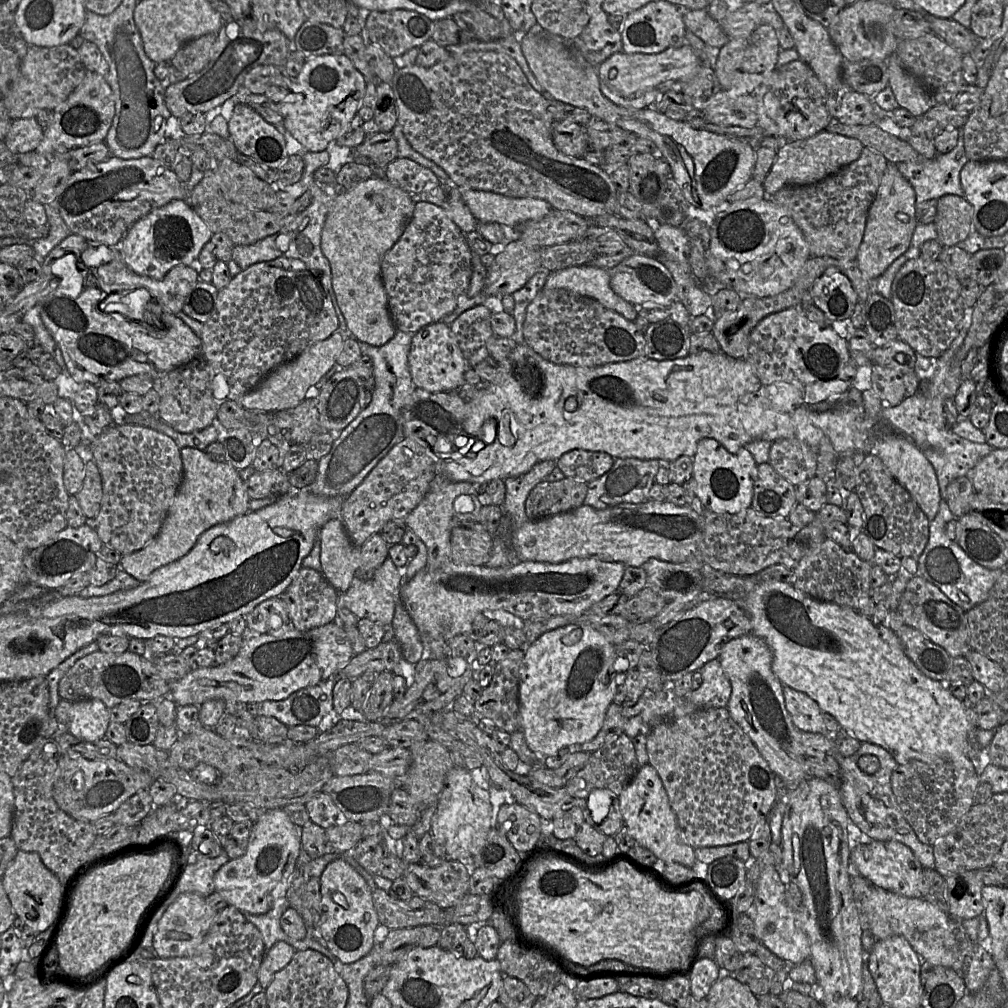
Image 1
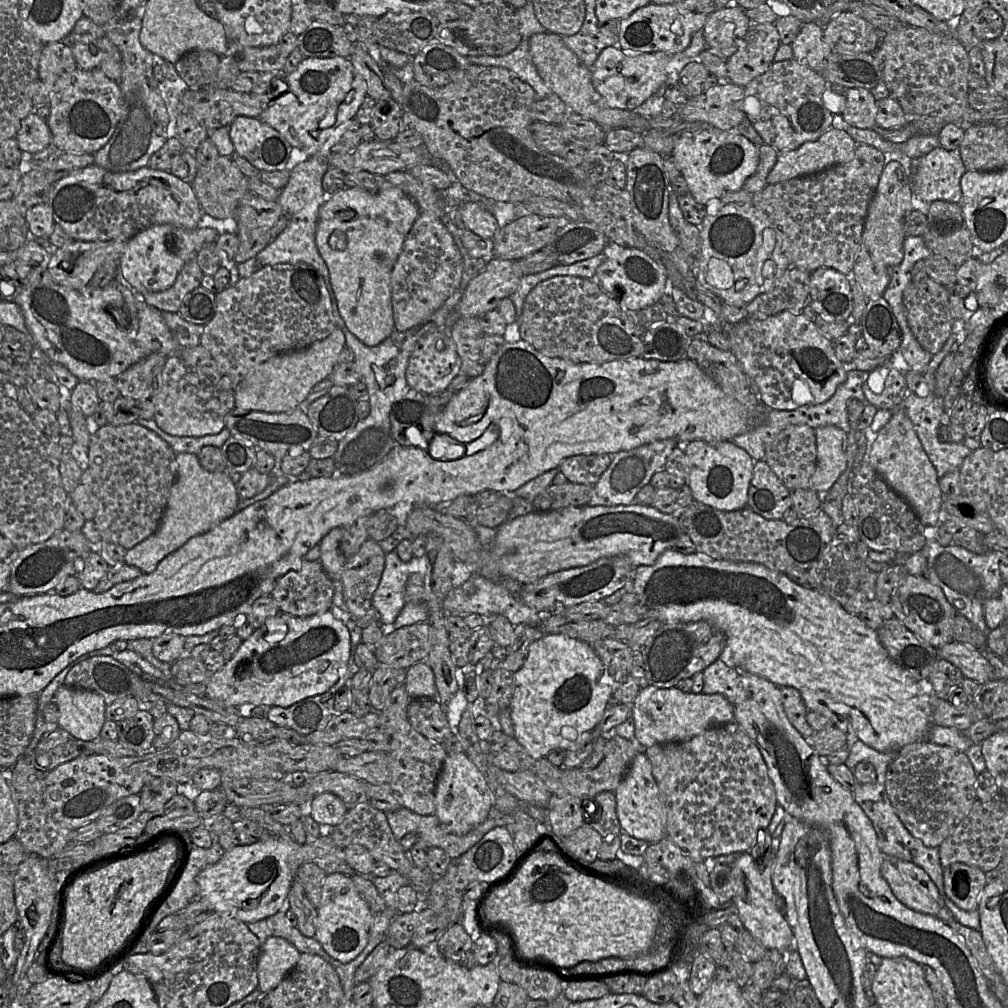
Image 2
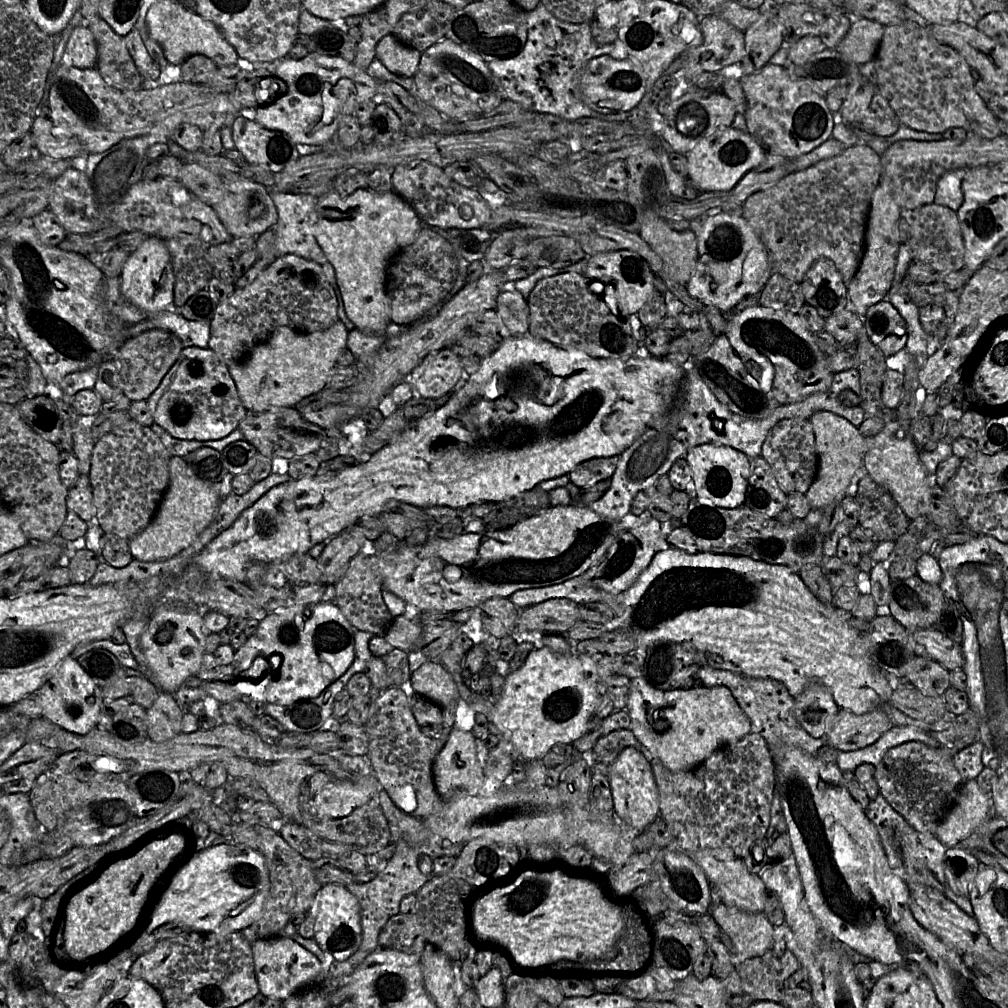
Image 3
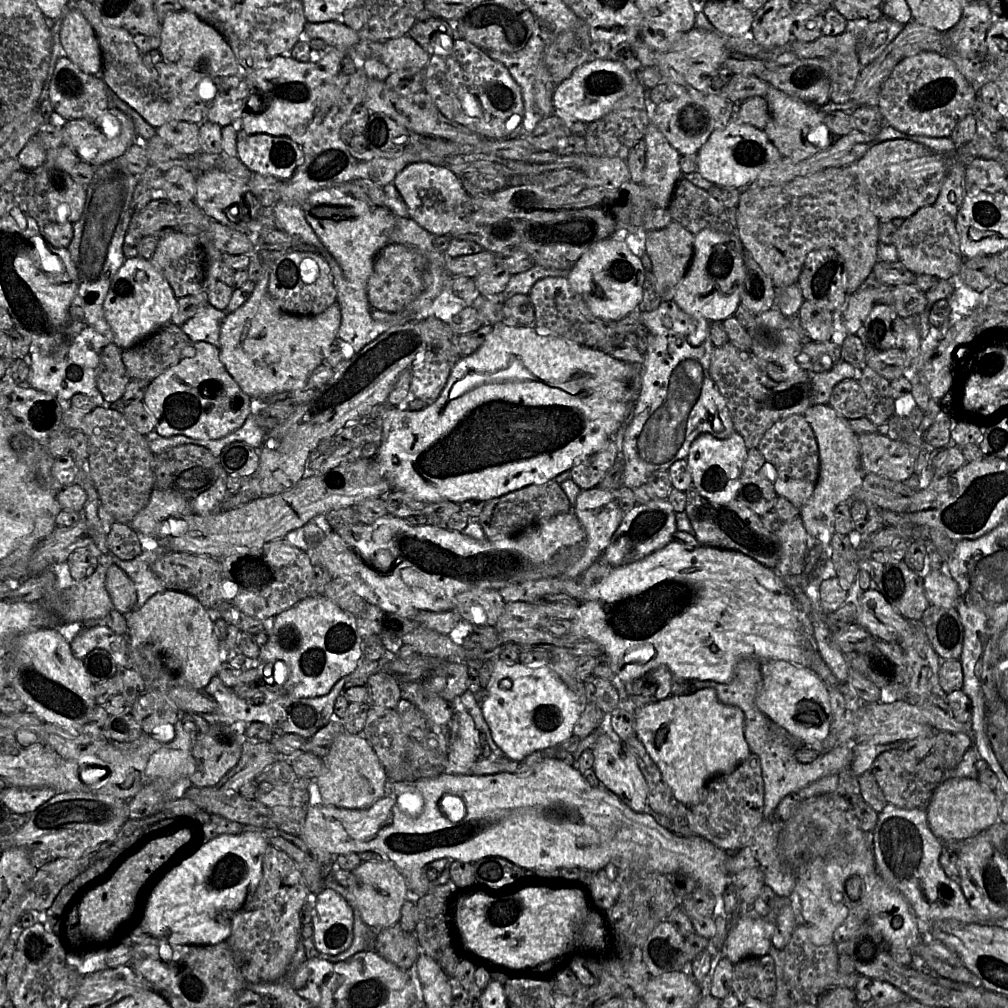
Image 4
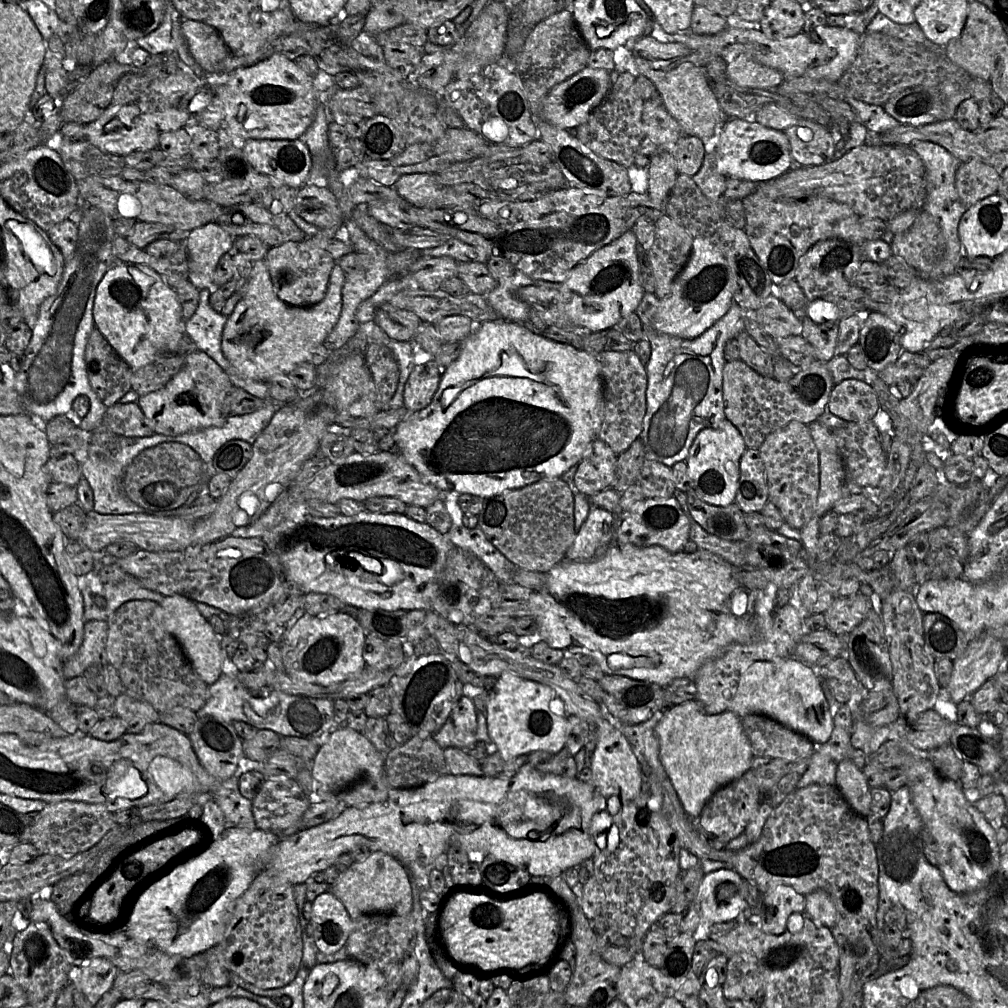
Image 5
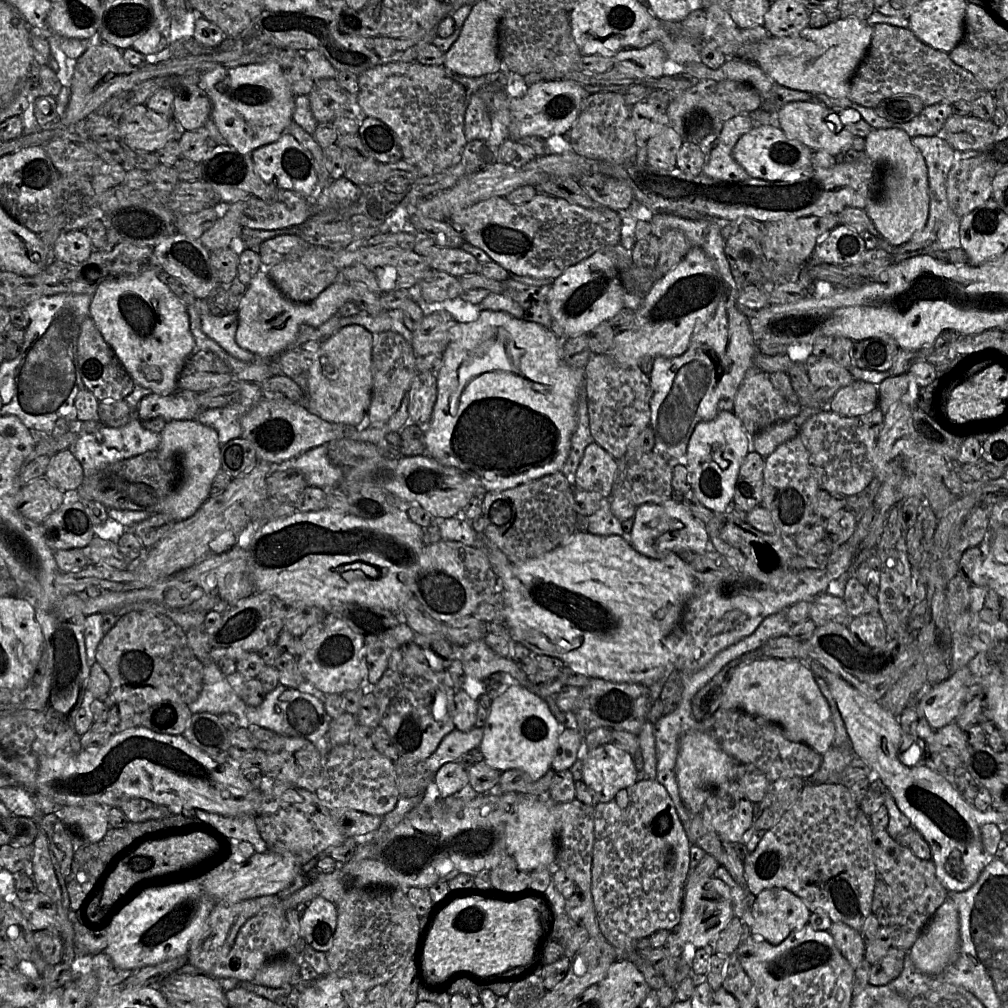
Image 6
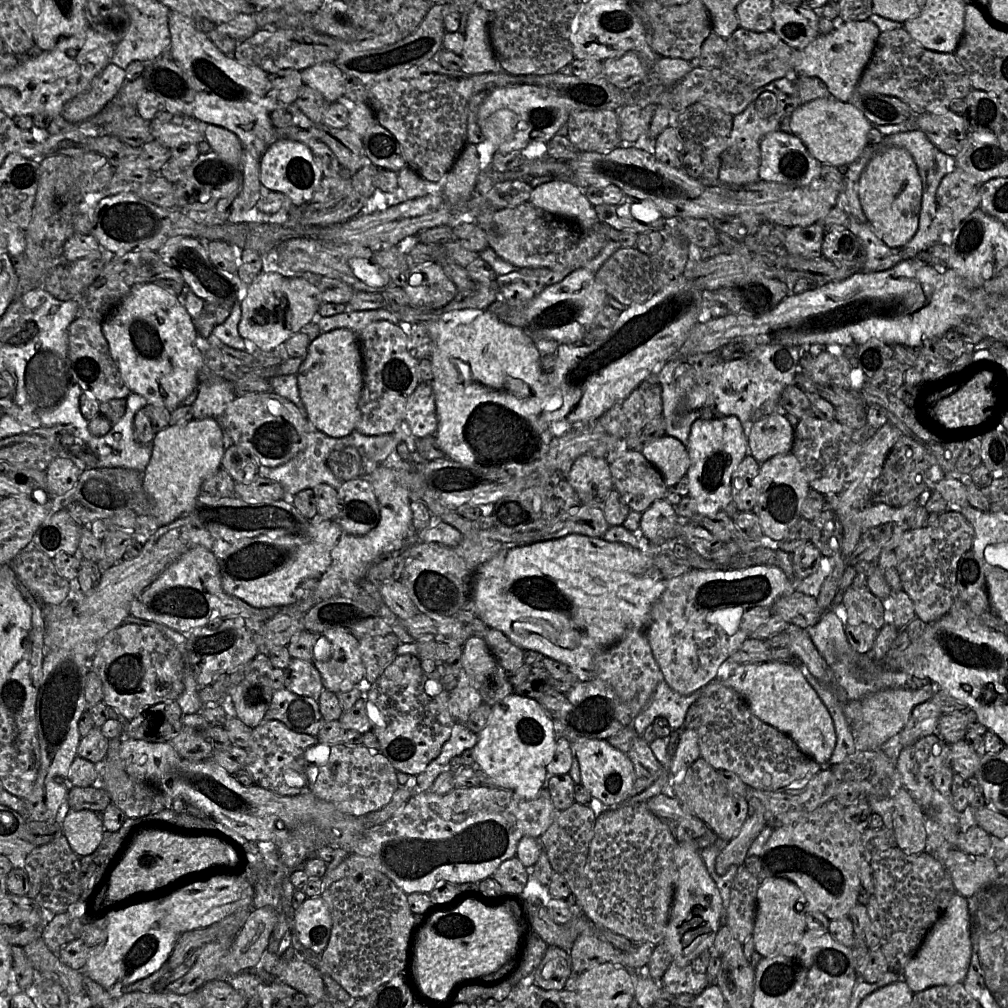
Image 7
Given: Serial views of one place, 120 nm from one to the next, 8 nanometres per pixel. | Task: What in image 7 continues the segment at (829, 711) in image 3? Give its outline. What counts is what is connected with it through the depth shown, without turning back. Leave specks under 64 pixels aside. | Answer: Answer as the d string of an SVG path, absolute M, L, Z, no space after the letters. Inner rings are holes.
M768 661L739 665L725 683L746 701L759 720L787 734L819 764L827 764L836 745L835 726L828 709L796 664Z

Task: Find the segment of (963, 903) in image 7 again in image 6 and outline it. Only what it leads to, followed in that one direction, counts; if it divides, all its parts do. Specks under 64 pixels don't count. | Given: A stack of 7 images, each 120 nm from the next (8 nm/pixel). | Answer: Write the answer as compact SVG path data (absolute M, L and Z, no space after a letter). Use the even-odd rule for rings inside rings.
M947 898L922 930L909 956L922 973L938 975L954 962L959 948L959 912L956 903Z

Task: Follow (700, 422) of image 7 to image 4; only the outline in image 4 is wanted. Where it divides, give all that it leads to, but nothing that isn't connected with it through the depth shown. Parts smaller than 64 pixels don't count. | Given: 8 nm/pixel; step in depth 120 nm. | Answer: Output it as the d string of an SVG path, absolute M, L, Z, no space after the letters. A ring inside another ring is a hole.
M736 431L726 439L717 439L709 433L699 435L691 444L687 465L692 477L692 488L706 500L715 504L728 504L735 500L748 448Z

